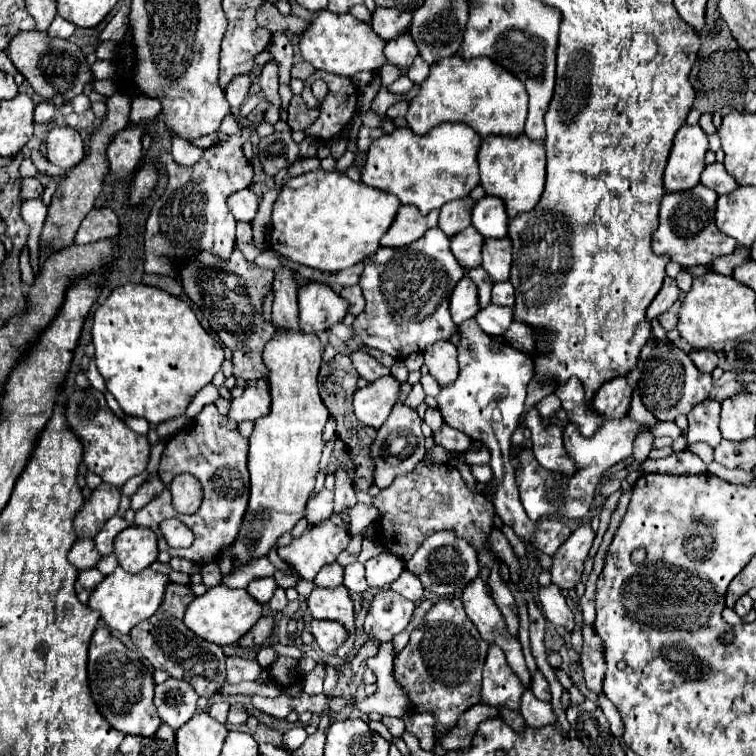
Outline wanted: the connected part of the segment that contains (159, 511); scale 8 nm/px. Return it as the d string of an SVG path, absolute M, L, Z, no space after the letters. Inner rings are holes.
M215 404L203 406L203 410L193 418L191 426L177 432L167 442L167 448L161 458L161 466L159 466L159 478L163 480L165 490L151 504L135 512L135 524L151 528L159 538L159 550L165 550L171 556L179 556L179 558L197 562L201 566L213 562L217 554L221 552L221 548L229 546L231 540L235 540L239 532L239 524L243 522L243 512L247 510L247 496L249 496L247 452L249 452L249 440L239 434L237 422L221 416ZM183 472L197 476L203 484L203 504L191 516L179 514L171 504L169 484L177 474L183 474ZM167 518L179 518L183 524L187 524L193 530L195 542L191 544L191 548L171 548L165 542L159 530L159 524Z

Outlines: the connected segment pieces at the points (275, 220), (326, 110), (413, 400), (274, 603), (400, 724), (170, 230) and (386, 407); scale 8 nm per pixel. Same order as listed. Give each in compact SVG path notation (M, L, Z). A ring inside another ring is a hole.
M313 170L307 174L301 174L297 178L289 178L271 212L271 232L269 232L269 246L275 248L277 254L303 264L317 268L321 272L339 272L353 264L363 262L367 256L375 254L379 248L381 236L387 232L387 228L393 224L395 212L399 208L399 198L391 196L387 192L379 192L375 188L367 188L361 182L351 182L345 174L339 172L327 172L327 170Z
M315 72L311 78L305 80L305 90L303 90L303 100L309 108L315 108L319 102L311 94L311 84L313 80L323 78L329 84L329 94L325 102L321 104L321 114L319 118L307 128L307 136L319 138L319 140L331 140L337 134L343 134L351 120L357 114L357 98L359 90L351 82L351 78L345 76L335 76L327 72Z
M421 383L413 385L412 390L408 394L405 400L405 405L417 409L419 405L424 403L426 394L423 390Z
M279 588L279 590L275 592L275 596L271 598L271 602L269 602L269 608L271 608L273 612L281 612L285 606L287 606L287 596L285 596L285 590Z
M383 717L382 722L387 725L389 731L394 737L401 737L405 732L405 723L402 719Z
M241 126L241 134L217 142L203 150L203 156L193 166L179 166L169 152L161 154L159 162L167 172L167 188L153 204L145 230L145 272L177 276L173 266L177 258L195 256L207 250L215 256L229 256L235 246L237 220L227 208L227 196L243 190L253 180L253 168L243 154L243 144L251 136L251 126Z
M385 376L367 384L355 392L353 410L355 416L373 428L381 428L391 408L399 398L399 382L393 376Z

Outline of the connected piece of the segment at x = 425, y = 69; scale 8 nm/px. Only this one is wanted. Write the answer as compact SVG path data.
M417 56L415 64L411 66L411 72L407 72L407 76L413 80L413 84L421 84L429 76L429 64L421 56Z

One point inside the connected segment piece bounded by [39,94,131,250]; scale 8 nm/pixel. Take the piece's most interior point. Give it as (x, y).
(75, 195)

